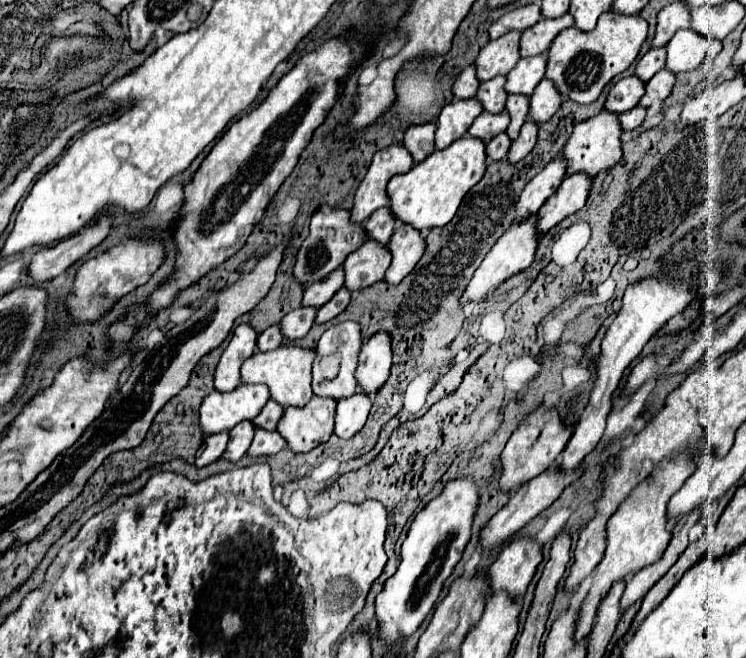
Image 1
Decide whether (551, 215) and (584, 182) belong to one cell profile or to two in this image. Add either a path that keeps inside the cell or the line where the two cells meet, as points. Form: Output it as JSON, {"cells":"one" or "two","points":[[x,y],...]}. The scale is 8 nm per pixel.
{"cells":"one","points":[[565,207]]}

